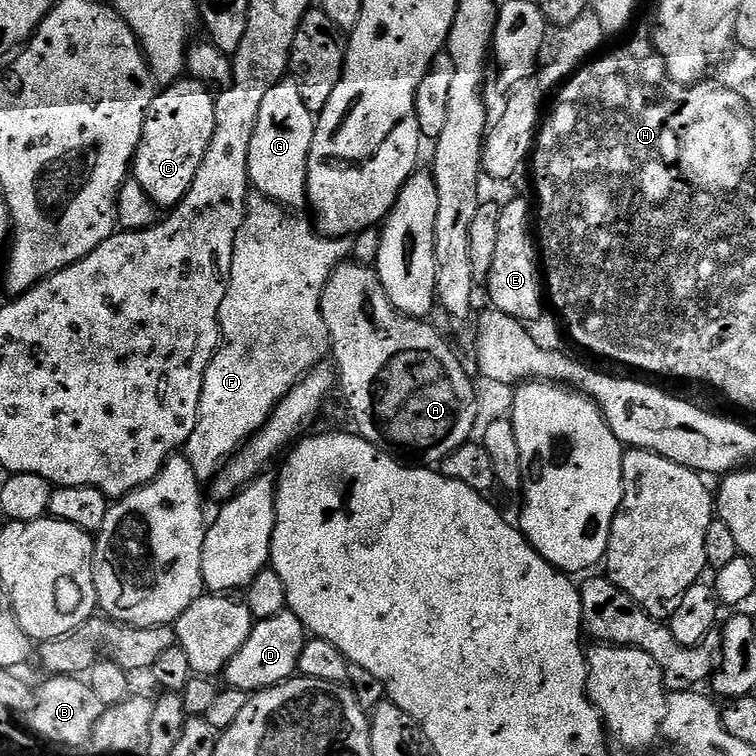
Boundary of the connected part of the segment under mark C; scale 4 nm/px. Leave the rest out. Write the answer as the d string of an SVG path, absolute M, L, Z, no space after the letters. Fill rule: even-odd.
M181 78L175 84L157 91L150 102L150 110L146 114L144 133L138 142L136 157L132 160L131 175L150 194L157 209L171 210L182 202L182 198L190 190L194 178L198 174L198 166L206 158L206 150L210 146L210 138L214 138L214 114L216 113L216 96L207 87L201 86L191 78Z

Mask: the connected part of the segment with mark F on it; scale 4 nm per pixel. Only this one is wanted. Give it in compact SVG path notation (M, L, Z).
M252 194L248 197L248 209L244 211L244 221L238 230L238 238L234 242L234 262L232 263L232 277L228 279L226 286L226 298L222 298L220 307L220 349L214 354L210 366L206 370L206 378L202 382L202 398L200 399L200 413L198 422L194 426L194 434L190 434L186 445L186 455L190 466L194 466L194 474L198 474L201 482L211 482L216 479L221 468L263 428L272 412L284 401L284 396L290 394L290 390L311 368L317 368L319 364L325 363L330 352L328 343L328 331L326 322L322 318L320 299L324 293L326 282L334 274L339 264L345 263L353 255L354 244L348 238L329 238L321 234L315 223L307 215L297 214L295 211L282 208L273 200L268 200L259 194Z

